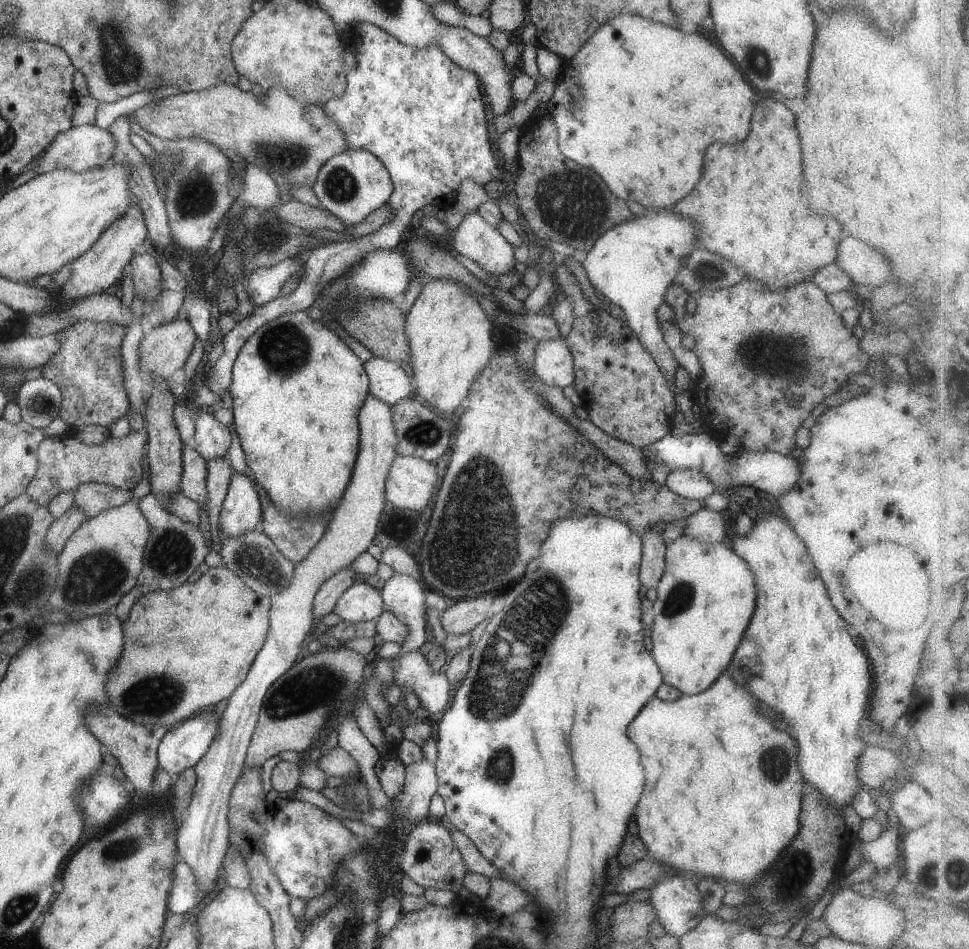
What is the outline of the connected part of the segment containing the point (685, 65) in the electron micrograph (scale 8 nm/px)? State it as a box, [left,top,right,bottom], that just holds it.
[545,13,755,209]

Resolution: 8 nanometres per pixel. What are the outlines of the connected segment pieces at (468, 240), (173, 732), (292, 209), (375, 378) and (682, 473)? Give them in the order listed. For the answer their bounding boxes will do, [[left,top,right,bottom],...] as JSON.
[[449,212,514,277],[158,707,219,777],[277,201,348,232],[363,357,413,406],[665,467,717,502]]

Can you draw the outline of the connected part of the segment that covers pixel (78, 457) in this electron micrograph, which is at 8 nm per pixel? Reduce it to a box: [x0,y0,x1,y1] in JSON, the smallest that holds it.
[27,430,148,505]

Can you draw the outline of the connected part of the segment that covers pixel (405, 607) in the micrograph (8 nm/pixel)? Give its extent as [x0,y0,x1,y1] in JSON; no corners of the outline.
[381,573,426,653]

